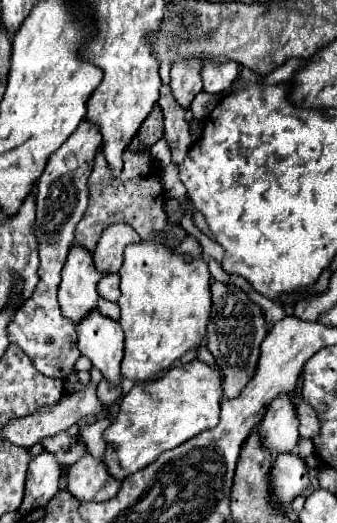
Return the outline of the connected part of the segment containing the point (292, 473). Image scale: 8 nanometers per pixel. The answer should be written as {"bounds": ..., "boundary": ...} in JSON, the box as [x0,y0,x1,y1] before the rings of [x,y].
{"bounds":[271,455,309,507],"boundary":[[[277,455],[275,467],[271,471],[273,483],[273,499],[281,507],[287,507],[293,497],[305,493],[309,487],[309,475],[305,461],[299,455]]]}

